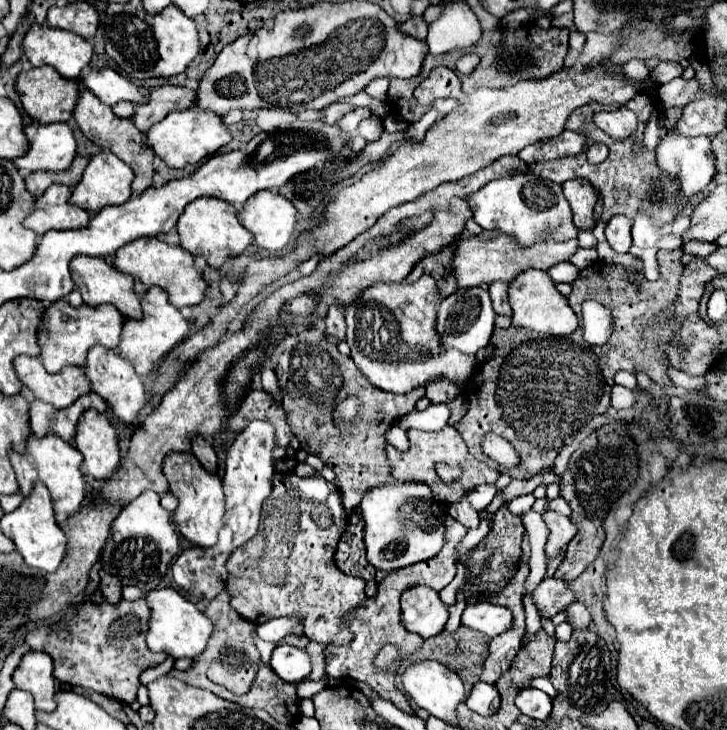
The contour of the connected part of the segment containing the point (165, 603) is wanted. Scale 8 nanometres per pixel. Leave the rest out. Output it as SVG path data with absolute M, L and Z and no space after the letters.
M157 588L147 592L147 604L151 608L149 636L147 646L151 652L165 652L171 658L189 658L195 660L207 646L207 640L213 632L213 622L185 596L173 588Z

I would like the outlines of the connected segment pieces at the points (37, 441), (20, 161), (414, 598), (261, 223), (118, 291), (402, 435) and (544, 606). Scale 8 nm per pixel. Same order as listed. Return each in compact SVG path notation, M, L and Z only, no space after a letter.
M33 434L27 440L27 448L23 454L11 452L11 464L15 468L19 486L21 486L21 494L29 496L35 482L43 482L53 498L53 508L55 514L75 514L83 502L85 496L85 480L83 480L83 472L81 472L81 462L83 456L77 448L73 448L71 444L65 444L65 440L61 440L59 436L47 436L47 438L35 438Z
M67 122L57 124L29 124L25 126L25 136L31 144L29 152L15 160L17 168L25 170L65 170L75 158L77 142L73 130Z
M413 586L401 594L401 622L409 632L431 638L443 632L447 620L447 604L439 598L437 590Z
M265 190L245 202L239 220L249 232L253 232L259 248L275 254L291 240L299 220L299 210L277 190Z
M77 256L73 264L69 264L73 282L77 284L77 290L83 296L83 302L89 306L101 306L101 304L113 304L125 318L141 320L143 318L143 308L141 308L141 298L133 290L133 278L115 270L107 260L93 258L93 256Z
M393 425L391 430L387 432L387 440L391 446L395 446L399 452L407 452L409 450L409 440L407 440L407 432L397 425Z
M543 580L535 588L535 598L537 598L537 608L541 616L555 616L557 612L565 610L569 604L579 600L579 594L571 590L569 580Z

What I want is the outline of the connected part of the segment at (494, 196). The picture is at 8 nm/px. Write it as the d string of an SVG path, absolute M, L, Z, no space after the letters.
M519 174L511 178L491 180L477 192L467 196L475 222L483 230L503 230L505 234L513 234L519 244L533 244L545 228L563 226L563 230L553 230L555 240L569 240L577 236L577 228L571 220L569 202L563 196L561 186L553 184L551 180L541 180L533 174Z

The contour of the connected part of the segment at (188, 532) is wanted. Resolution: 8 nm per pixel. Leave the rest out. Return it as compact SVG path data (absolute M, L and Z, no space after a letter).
M173 452L173 456L165 458L165 468L163 468L167 480L169 480L169 492L177 496L179 506L173 514L173 524L177 530L195 546L201 548L211 548L217 544L217 534L225 524L225 492L223 492L223 482L219 476L211 476L201 468L199 460L189 454Z

